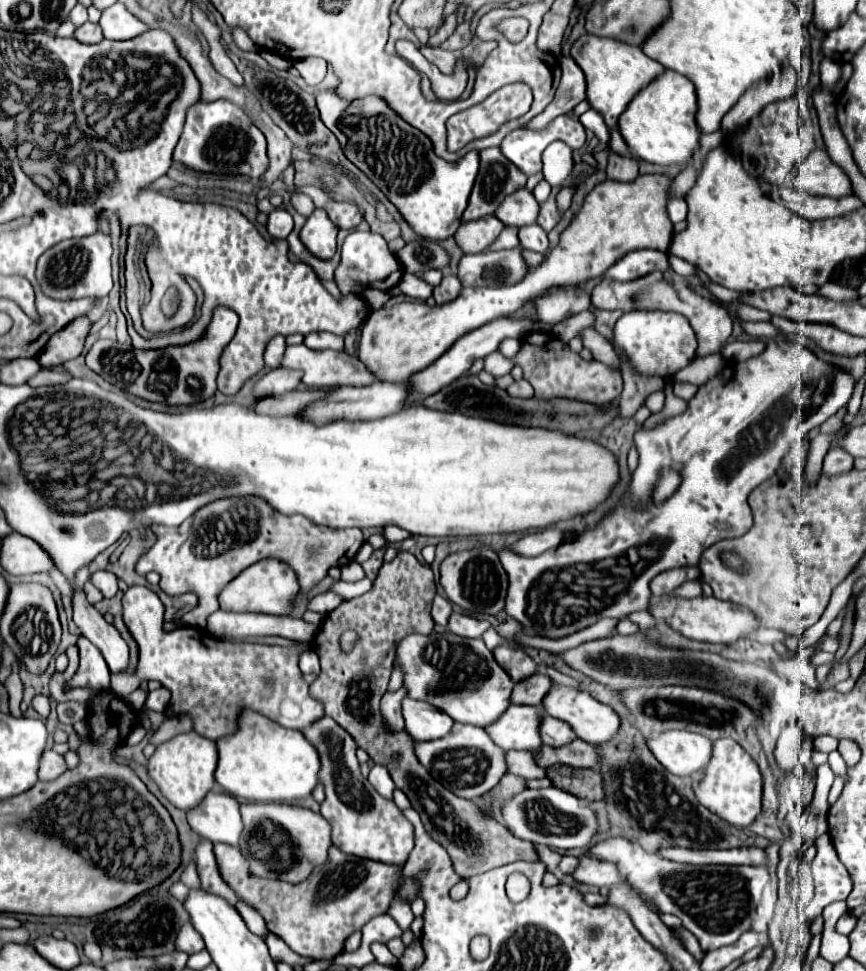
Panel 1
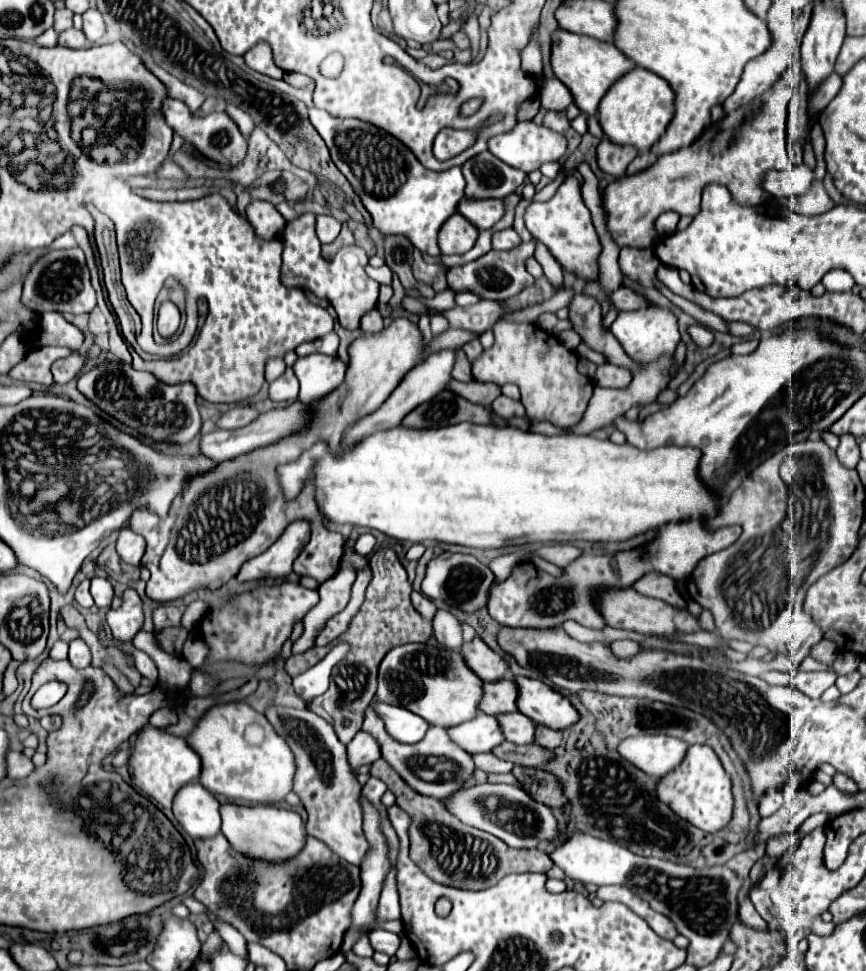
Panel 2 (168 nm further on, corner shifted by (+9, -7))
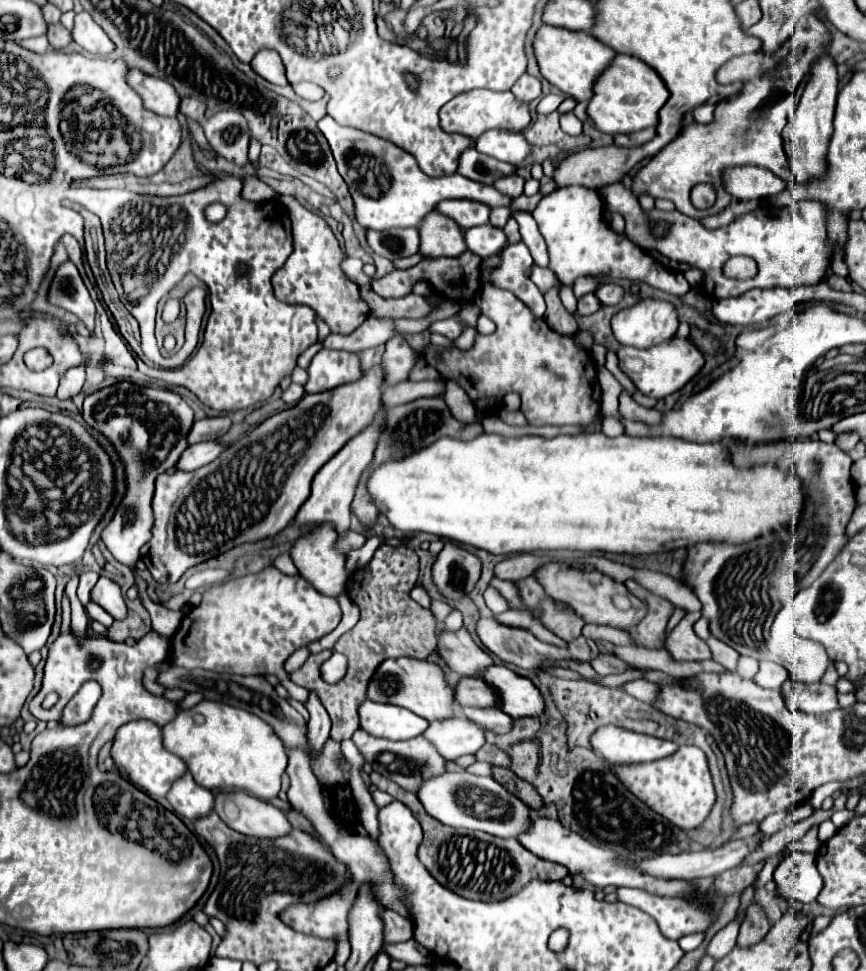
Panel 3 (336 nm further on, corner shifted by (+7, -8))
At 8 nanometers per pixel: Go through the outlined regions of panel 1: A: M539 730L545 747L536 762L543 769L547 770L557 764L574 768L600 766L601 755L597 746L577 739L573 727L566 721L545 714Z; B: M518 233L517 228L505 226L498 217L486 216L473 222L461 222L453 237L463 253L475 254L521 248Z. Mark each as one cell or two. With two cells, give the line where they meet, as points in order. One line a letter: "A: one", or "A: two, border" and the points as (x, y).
A: two, border (576, 737), (572, 742), (563, 746), (545, 745)
B: two, border (505, 226), (489, 247), (490, 249)

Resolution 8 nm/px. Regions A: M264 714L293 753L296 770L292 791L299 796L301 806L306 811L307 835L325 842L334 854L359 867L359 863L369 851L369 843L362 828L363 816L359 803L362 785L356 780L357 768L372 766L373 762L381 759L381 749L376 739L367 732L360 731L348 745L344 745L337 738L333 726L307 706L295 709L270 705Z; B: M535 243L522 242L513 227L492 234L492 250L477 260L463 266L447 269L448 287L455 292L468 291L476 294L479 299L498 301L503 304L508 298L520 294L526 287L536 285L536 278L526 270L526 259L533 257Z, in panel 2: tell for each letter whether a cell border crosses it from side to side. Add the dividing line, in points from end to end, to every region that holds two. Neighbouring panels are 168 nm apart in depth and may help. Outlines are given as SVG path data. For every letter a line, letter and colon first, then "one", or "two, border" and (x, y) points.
A: two, border (346, 745), (345, 751), (348, 766), (350, 771), (356, 776)
B: two, border (522, 242), (510, 249), (492, 249)

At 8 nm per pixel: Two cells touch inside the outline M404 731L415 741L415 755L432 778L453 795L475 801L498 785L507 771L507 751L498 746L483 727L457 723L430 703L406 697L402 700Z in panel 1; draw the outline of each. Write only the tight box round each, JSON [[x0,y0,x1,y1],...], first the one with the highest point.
[[402,697,455,742],[415,722,507,801]]

